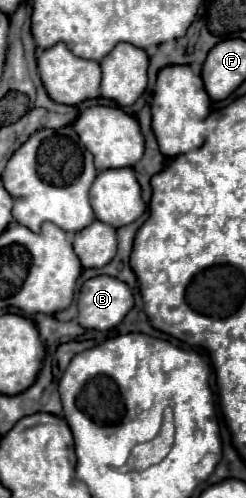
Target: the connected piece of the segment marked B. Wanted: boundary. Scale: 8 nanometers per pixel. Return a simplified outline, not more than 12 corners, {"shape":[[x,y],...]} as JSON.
{"shape":[[98,275],[80,287],[78,323],[108,331],[124,319],[132,291]]}

